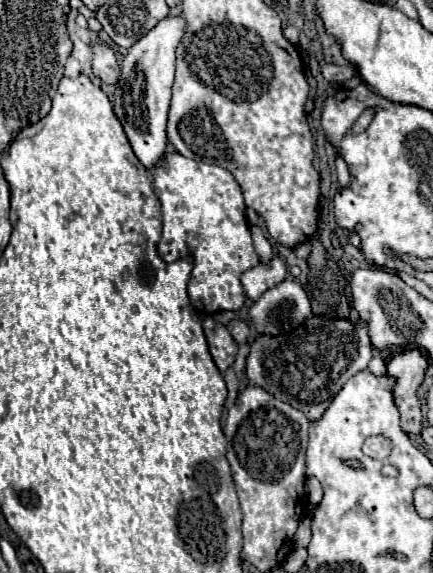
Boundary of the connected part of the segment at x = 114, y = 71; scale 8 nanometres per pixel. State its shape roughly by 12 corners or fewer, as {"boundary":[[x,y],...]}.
{"boundary":[[105,44],[93,46],[93,74],[117,84],[121,66]]}

